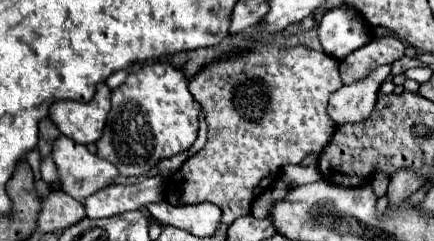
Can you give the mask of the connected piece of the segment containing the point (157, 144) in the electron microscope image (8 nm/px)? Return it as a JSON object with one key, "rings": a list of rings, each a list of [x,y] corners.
{"rings":[[[150,61],[112,90],[112,110],[96,154],[112,162],[120,176],[144,176],[160,160],[190,150],[198,136],[198,112],[200,104],[190,94],[184,72],[168,62]]]}

